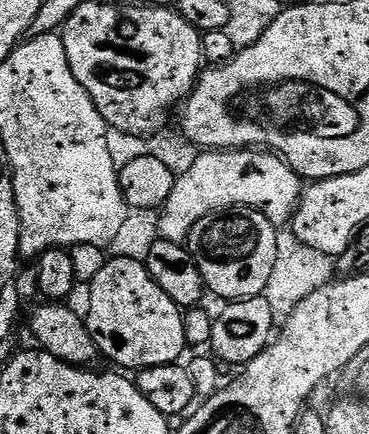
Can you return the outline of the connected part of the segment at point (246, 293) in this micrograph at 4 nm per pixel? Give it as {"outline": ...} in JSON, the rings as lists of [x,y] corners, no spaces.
{"outline":[[[246,208],[207,214],[189,232],[185,243],[195,258],[203,285],[222,300],[242,300],[266,295],[269,276],[277,260],[279,230],[261,212]]]}

